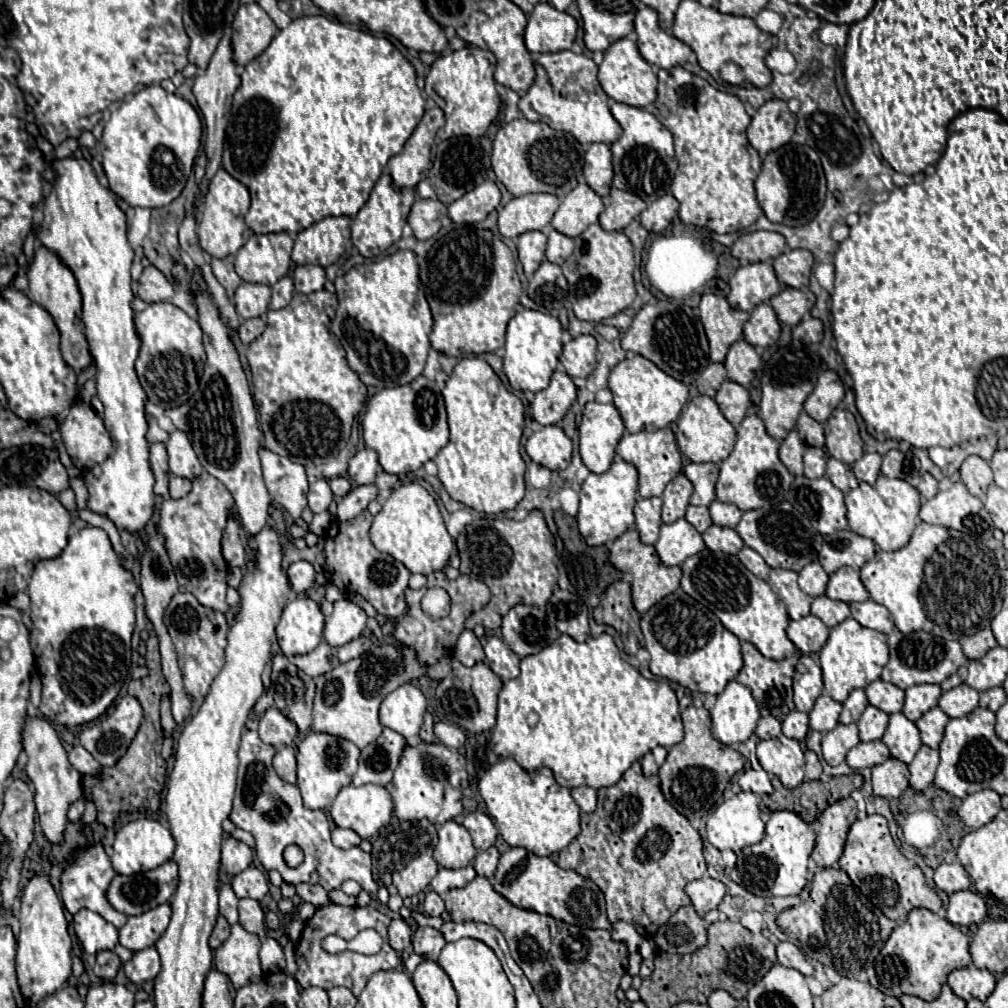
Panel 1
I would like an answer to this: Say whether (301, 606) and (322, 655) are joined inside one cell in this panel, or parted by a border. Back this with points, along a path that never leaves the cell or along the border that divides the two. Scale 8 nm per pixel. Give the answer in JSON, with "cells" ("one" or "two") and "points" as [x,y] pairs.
{"cells":"two","points":[[286,656],[307,654],[307,652],[311,652],[311,650],[314,650],[323,640]]}

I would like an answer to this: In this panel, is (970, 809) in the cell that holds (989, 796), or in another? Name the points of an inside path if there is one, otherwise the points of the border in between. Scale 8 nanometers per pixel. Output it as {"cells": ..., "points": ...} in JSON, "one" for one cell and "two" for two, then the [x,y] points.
{"cells":"one","points":[[978,800]]}

